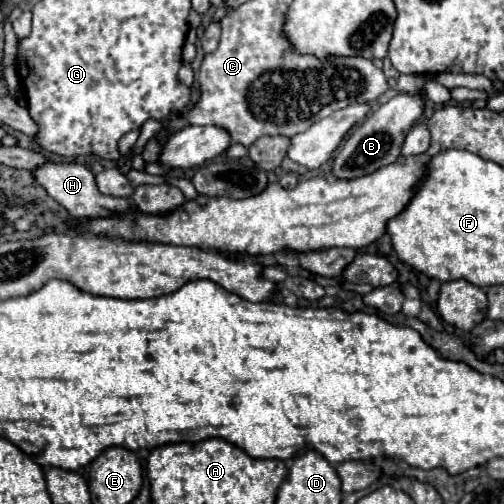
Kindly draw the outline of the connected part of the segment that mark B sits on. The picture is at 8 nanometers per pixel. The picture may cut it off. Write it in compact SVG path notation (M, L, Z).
M400 93L400 95L392 97L388 103L380 105L372 115L366 117L366 121L362 125L358 125L350 133L344 147L334 157L334 165L332 165L334 177L336 179L356 179L356 177L370 175L370 173L378 171L380 167L394 163L400 155L406 133L420 119L422 111L424 111L424 97L422 95Z

